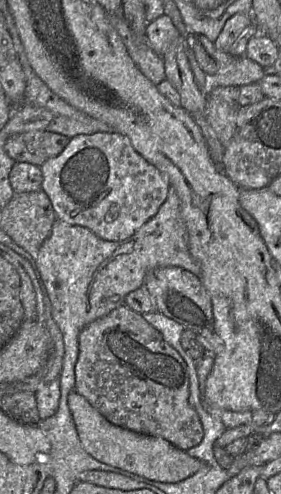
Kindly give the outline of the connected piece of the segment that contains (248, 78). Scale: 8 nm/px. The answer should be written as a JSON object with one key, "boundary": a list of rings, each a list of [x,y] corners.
{"boundary":[[[246,56],[235,58],[229,65],[209,76],[211,86],[242,87],[258,83],[264,76],[264,67],[250,60]]]}

